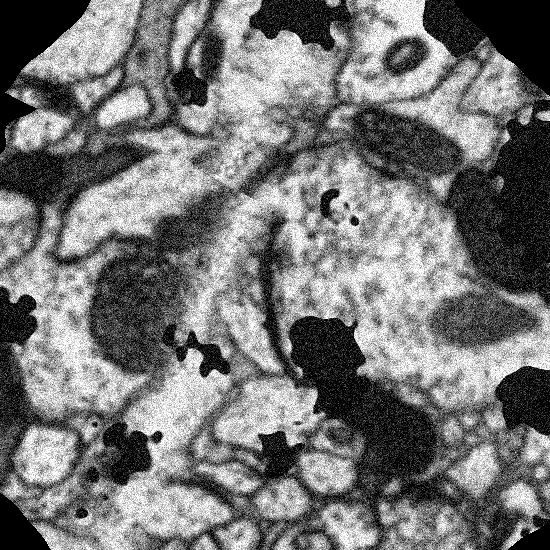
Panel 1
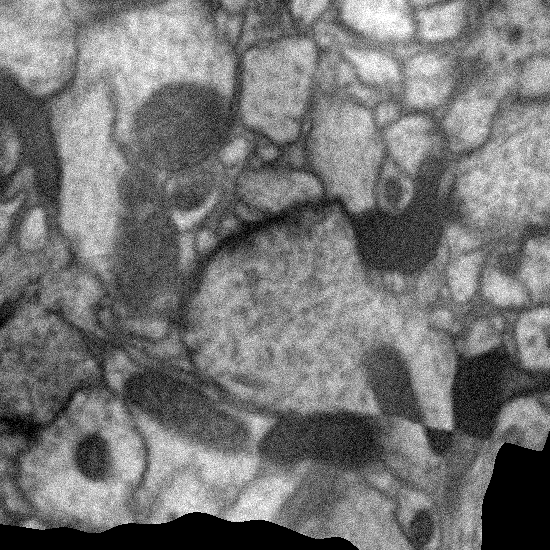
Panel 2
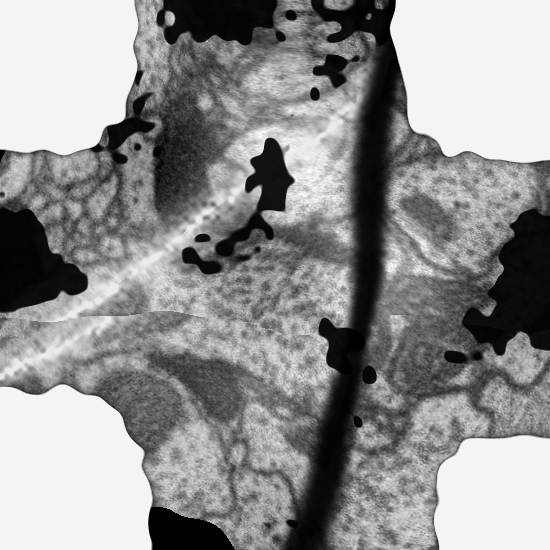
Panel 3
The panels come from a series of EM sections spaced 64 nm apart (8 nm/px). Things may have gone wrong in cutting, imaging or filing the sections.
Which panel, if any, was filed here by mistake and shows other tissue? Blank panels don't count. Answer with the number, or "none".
none

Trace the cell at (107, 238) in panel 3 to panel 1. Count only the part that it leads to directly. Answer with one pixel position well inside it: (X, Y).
(495, 418)

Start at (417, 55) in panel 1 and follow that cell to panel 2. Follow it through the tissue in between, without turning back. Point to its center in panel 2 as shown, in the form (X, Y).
(78, 479)

